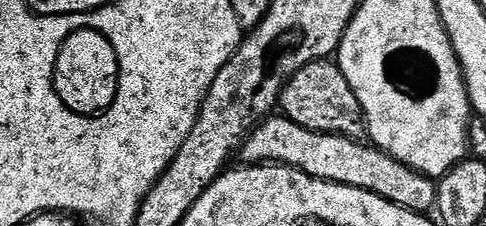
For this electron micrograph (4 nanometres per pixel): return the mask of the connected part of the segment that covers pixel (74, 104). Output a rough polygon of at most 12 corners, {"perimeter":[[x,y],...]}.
{"perimeter":[[96,30],[64,41],[52,78],[69,110],[106,111],[118,93],[115,48]]}

